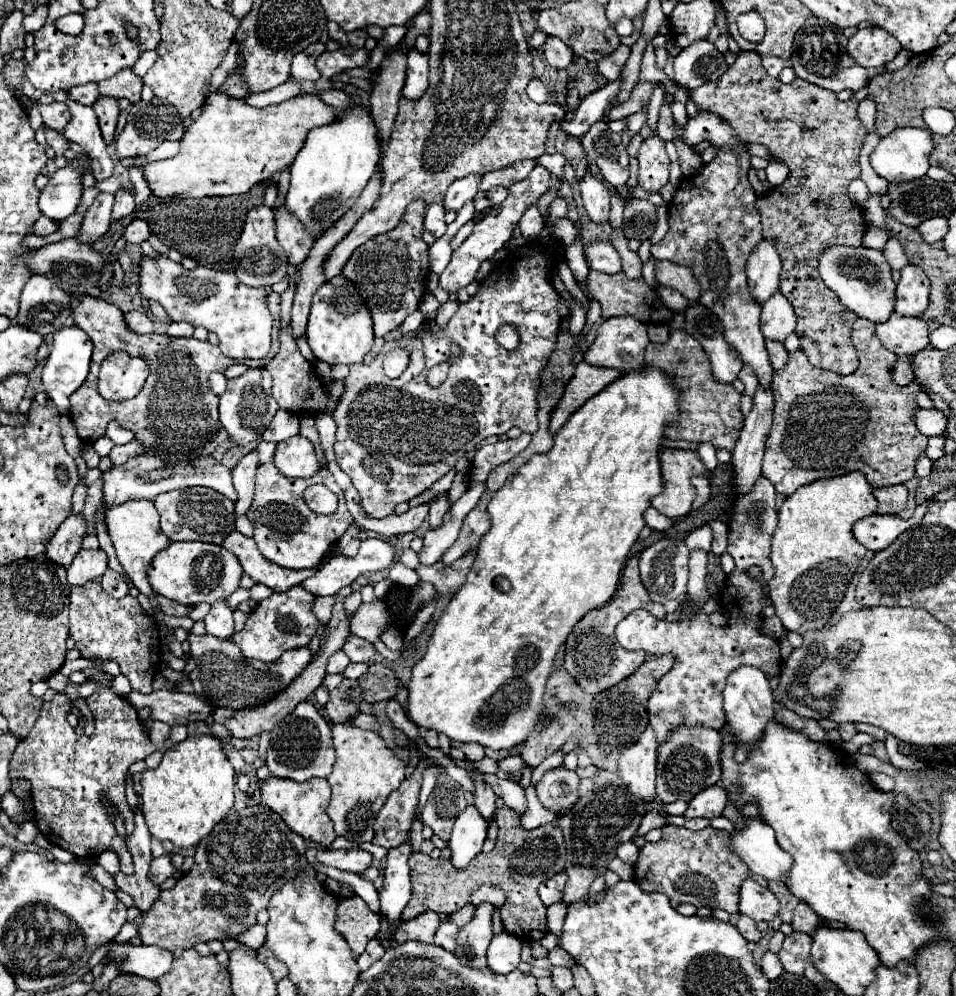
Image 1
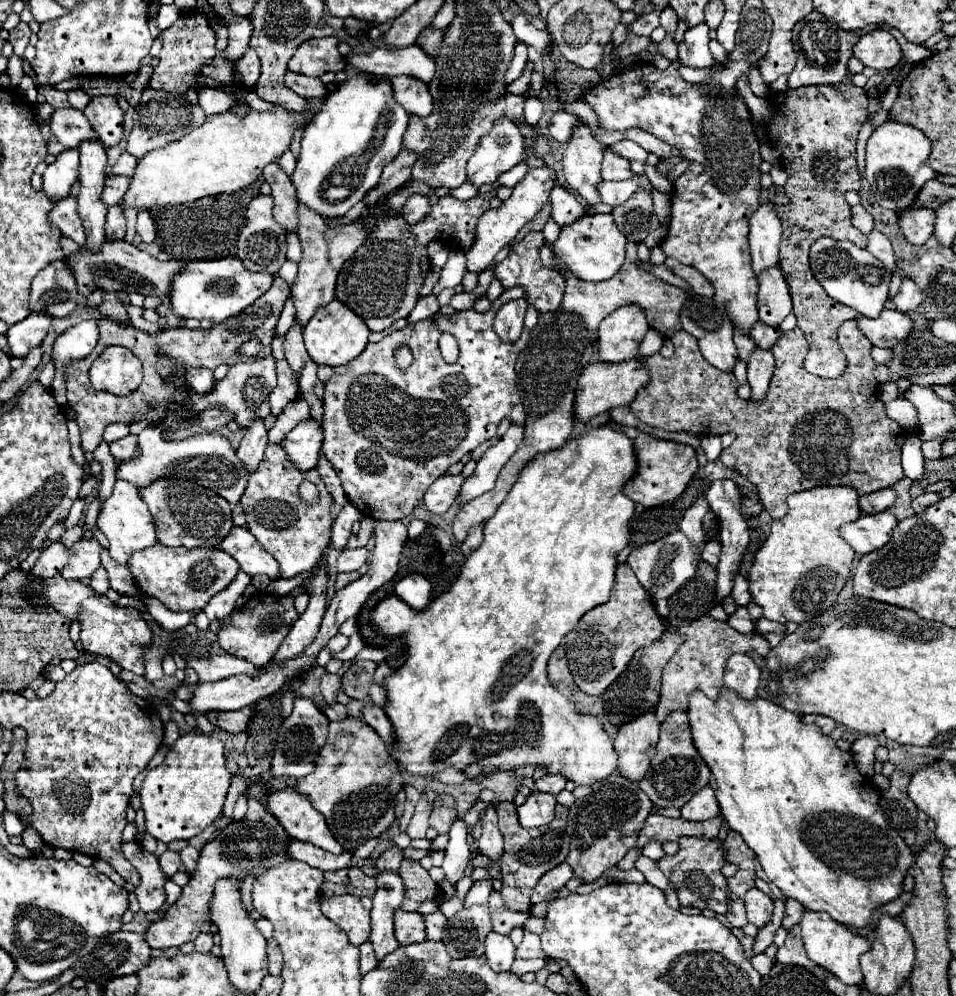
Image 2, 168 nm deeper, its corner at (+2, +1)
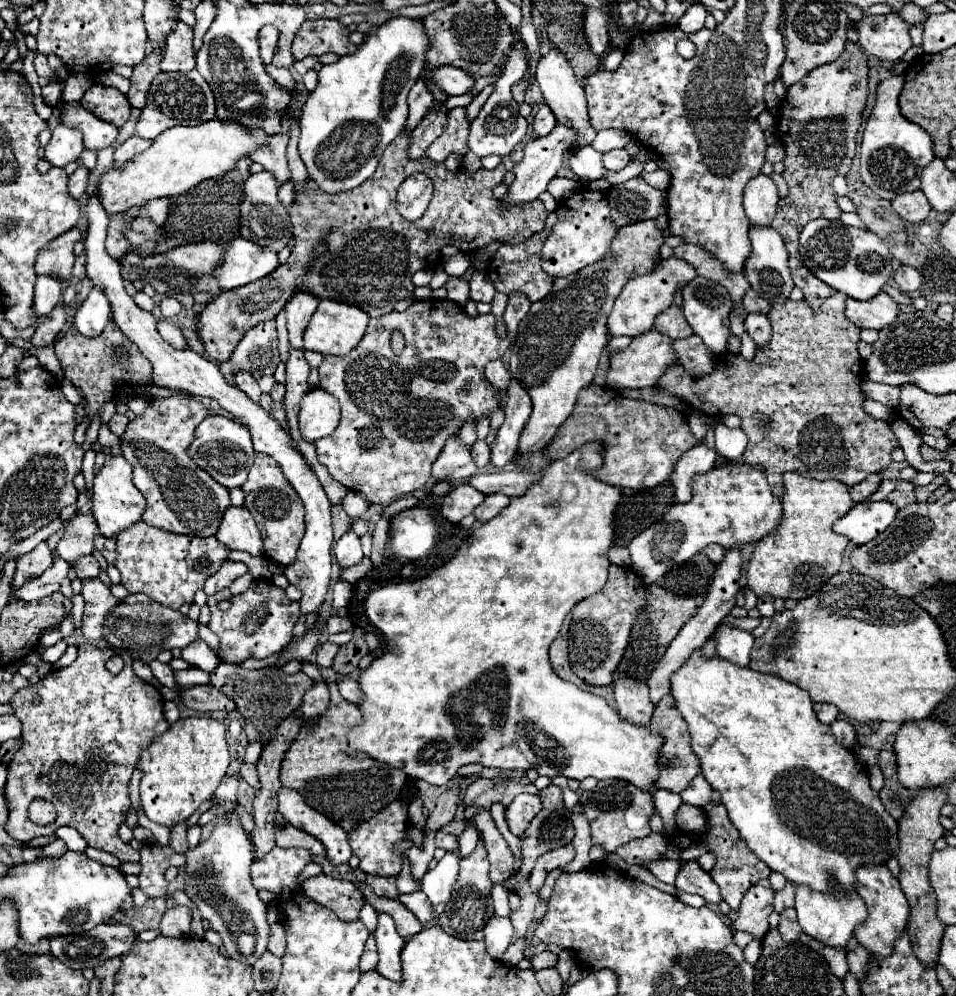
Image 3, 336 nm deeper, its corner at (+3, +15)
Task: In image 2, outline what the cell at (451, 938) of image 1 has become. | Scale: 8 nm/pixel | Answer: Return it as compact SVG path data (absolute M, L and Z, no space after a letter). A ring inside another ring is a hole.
M435 911L435 913L429 913L429 915L423 915L423 921L425 921L425 933L427 933L427 939L433 939L433 941L441 941L443 939L443 927L445 927L445 915L441 911Z

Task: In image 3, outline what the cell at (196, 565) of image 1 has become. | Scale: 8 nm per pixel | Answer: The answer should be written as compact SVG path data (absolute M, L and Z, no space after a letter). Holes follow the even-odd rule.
M144 521L118 533L116 541L116 569L122 575L122 585L130 593L144 593L170 609L180 609L184 603L192 603L194 593L204 587L204 581L214 575L230 555L230 549L216 537L174 535Z

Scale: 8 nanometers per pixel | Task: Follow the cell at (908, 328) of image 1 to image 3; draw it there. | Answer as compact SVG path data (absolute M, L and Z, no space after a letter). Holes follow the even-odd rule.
M878 293L868 301L846 301L846 317L862 329L884 329L898 315L898 303L886 295Z

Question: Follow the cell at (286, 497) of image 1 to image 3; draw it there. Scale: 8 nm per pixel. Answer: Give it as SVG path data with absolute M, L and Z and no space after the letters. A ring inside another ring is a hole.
M256 453L254 463L250 467L248 479L242 485L242 491L246 495L244 507L252 513L254 521L258 523L258 529L264 539L264 557L272 559L284 567L288 567L296 559L298 545L304 537L304 503L294 491L294 487L288 485L286 477L280 471L280 465L266 453Z

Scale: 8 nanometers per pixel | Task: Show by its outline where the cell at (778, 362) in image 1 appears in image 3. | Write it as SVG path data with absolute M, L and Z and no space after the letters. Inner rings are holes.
M752 289L746 293L746 297L744 297L744 309L746 309L746 313L764 313L764 315L768 315L770 313L770 303L766 303L762 297L758 297L758 293L754 293Z

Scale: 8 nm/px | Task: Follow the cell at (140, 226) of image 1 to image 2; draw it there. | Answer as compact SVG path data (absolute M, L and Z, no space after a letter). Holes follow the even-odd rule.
M139 211L139 215L137 215L137 233L141 235L141 239L145 243L155 241L155 221L153 221L149 211Z

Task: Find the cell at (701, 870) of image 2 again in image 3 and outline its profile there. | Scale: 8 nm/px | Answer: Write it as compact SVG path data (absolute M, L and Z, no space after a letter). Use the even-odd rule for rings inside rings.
M680 859L680 873L676 877L676 887L686 891L686 893L696 893L700 897L706 899L706 903L720 903L720 889L714 883L714 879L710 877L708 871L704 871L700 867L700 863L696 859L692 861L684 861Z

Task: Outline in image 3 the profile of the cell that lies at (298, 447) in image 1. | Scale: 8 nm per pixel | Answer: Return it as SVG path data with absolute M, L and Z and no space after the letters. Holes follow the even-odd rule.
M310 389L300 401L298 429L304 441L316 443L328 437L338 425L338 401L328 397L322 389Z

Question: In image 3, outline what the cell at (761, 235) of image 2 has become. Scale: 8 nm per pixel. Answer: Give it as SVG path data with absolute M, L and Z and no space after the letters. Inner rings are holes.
M766 175L754 177L744 189L744 211L752 227L770 227L776 217L778 189Z

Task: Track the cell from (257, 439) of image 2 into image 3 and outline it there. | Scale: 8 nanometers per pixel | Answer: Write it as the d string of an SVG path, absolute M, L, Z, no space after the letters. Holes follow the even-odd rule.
M238 373L236 375L236 385L248 395L248 399L250 401L254 401L256 405L260 405L260 397L262 397L262 391L260 391L260 387L258 387L258 383L248 375L248 373Z

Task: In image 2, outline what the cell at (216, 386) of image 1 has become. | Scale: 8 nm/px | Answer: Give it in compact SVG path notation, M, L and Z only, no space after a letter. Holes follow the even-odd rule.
M187 367L187 383L195 393L205 393L213 387L213 371Z

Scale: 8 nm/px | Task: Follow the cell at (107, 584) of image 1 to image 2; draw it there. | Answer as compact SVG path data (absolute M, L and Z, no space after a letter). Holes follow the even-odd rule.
M99 567L91 575L91 589L99 591L99 593L107 593L107 589L109 589L109 577L107 577L107 571L103 567Z

